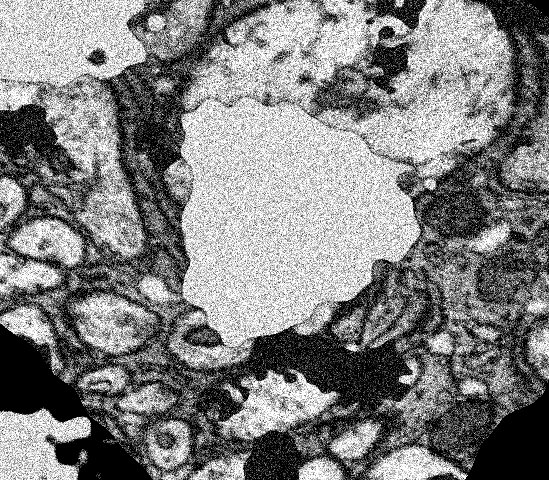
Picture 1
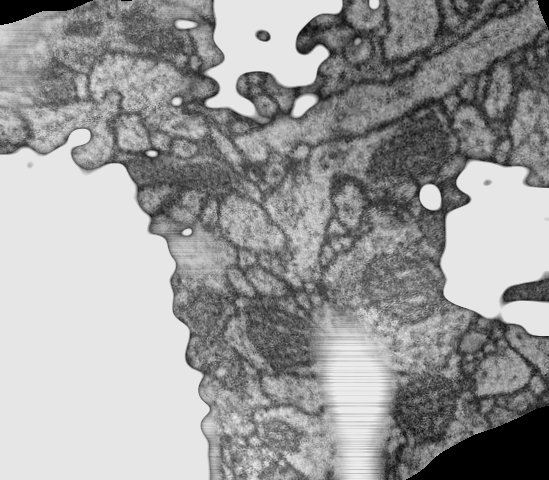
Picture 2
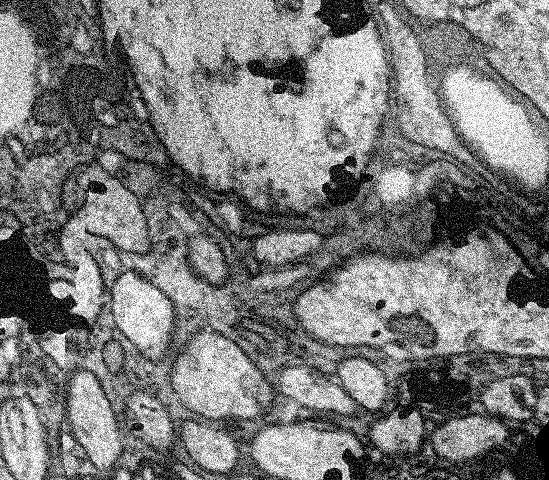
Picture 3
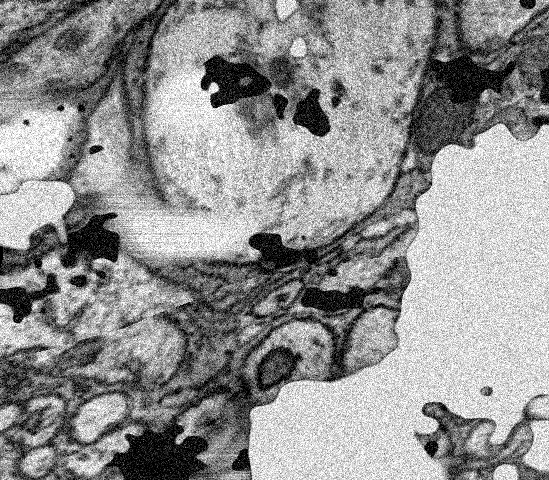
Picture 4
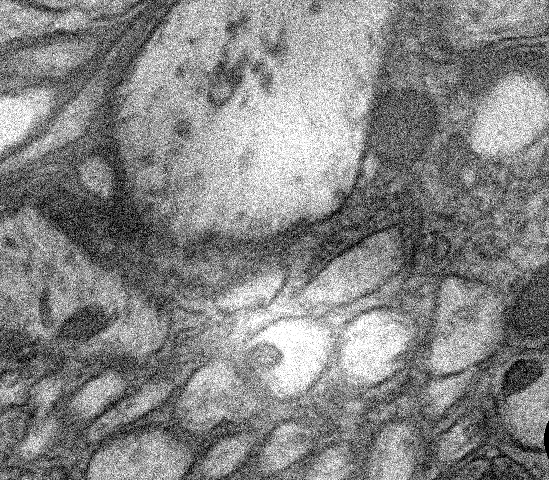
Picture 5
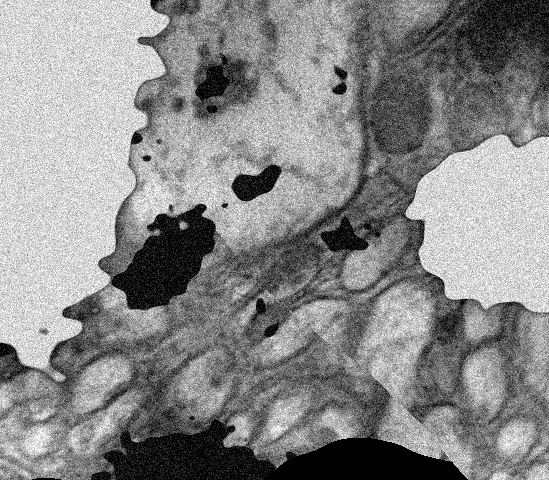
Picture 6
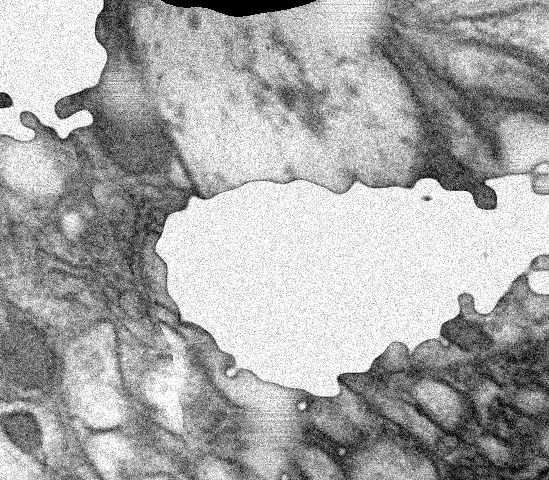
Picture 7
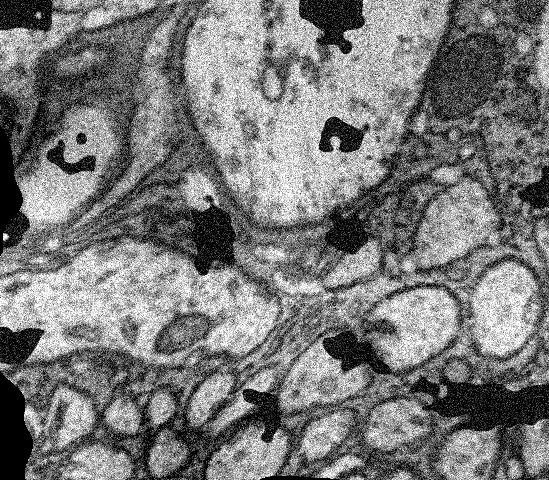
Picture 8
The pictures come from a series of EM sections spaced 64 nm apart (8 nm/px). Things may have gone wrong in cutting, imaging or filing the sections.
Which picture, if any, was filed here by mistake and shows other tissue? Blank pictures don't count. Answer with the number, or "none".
2

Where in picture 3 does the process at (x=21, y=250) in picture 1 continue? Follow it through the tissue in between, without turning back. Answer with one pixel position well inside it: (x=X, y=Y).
(x=365, y=383)

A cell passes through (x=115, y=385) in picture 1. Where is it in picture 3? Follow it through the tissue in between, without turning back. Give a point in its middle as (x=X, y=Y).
(x=211, y=448)

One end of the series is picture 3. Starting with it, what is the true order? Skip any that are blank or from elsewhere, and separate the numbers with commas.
3, 8, 5, 7, 4, 6, 1

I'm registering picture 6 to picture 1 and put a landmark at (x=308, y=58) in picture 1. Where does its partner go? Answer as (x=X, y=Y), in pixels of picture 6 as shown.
(x=167, y=86)

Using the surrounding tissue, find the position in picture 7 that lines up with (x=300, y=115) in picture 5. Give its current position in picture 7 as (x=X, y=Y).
(x=230, y=126)

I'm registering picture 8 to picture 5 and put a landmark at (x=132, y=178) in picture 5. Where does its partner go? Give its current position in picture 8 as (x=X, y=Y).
(x=229, y=187)

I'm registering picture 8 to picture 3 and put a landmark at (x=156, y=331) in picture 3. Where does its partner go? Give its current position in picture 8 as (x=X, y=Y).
(x=403, y=333)

